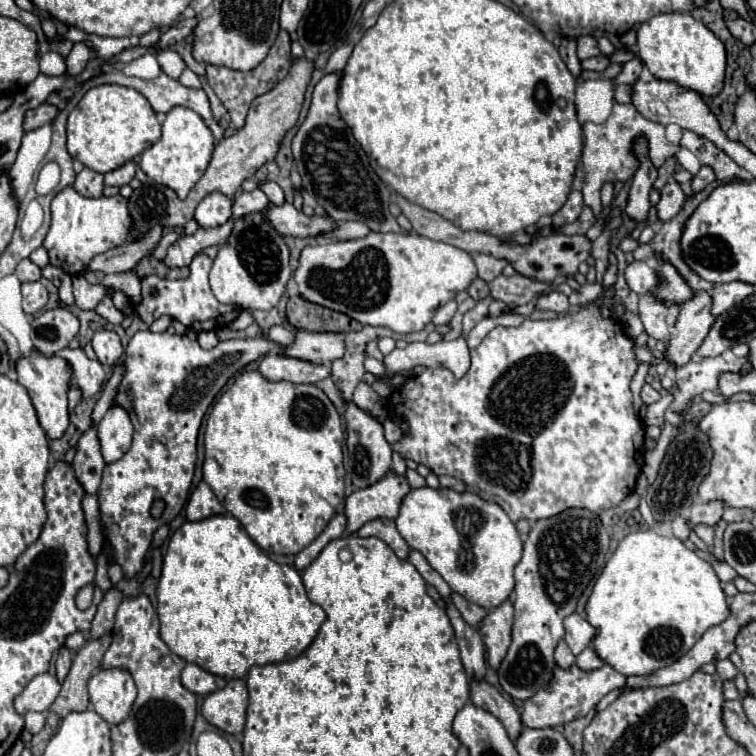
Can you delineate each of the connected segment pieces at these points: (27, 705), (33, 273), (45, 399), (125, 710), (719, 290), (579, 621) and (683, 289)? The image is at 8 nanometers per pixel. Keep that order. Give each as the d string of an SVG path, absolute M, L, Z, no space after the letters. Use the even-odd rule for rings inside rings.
M38 674L20 696L16 696L14 706L20 714L26 712L46 712L52 702L56 700L56 696L60 694L62 684L58 682L56 676L52 674Z
M24 258L18 264L18 268L16 268L16 276L18 276L20 282L34 282L34 280L40 280L42 272L40 272L40 268L34 262L30 262L28 258Z
M36 352L30 358L20 358L16 364L16 370L18 370L18 382L28 390L38 414L38 422L44 428L46 436L50 440L62 438L68 428L68 384L72 374L70 366L58 356L44 358L42 354Z
M98 670L88 682L96 714L110 726L124 722L136 700L136 686L126 670Z
M728 282L728 284L718 284L714 286L714 290L710 292L712 296L712 316L720 316L722 312L726 312L728 308L732 308L734 304L742 302L744 298L748 298L752 294L754 286L748 286L744 282Z
M576 612L564 618L564 628L566 628L564 640L566 640L566 644L570 646L570 650L572 650L574 656L578 656L584 648L588 648L590 642L592 642L592 638L594 638L594 634L596 634L596 628L592 628L592 626L590 626L582 616L578 616Z
M656 254L658 260L658 278L660 284L654 290L654 298L658 298L666 306L684 304L694 298L694 290L688 286L688 282L680 276L680 272L662 258L662 254Z

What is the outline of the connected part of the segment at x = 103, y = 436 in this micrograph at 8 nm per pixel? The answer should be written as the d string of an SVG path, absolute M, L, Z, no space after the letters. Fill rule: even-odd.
M110 408L96 426L100 452L106 464L116 462L132 444L132 422L122 408Z

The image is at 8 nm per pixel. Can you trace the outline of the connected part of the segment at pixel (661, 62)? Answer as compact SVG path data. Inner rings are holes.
M688 12L656 14L638 28L638 58L652 72L652 76L676 82L702 96L718 96L724 88L726 48L700 20Z

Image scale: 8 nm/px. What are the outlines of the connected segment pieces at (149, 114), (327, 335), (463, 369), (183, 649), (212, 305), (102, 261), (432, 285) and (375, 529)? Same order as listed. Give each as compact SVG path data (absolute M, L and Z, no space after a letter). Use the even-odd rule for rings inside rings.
M128 86L90 88L68 116L68 152L90 170L106 174L142 154L160 138L160 124L150 102Z
M296 330L296 342L284 350L286 356L324 364L332 362L336 358L342 358L344 354L344 334L332 334L332 332L304 332Z
M464 338L452 342L412 342L406 348L396 348L384 358L384 366L390 374L398 374L404 370L412 370L414 366L442 366L448 368L456 378L462 378L470 370L470 350Z
M218 514L218 516L210 516L206 520L186 522L184 526L180 526L172 534L172 538L168 542L166 556L164 556L164 564L162 564L162 576L158 580L158 618L160 618L160 636L170 646L170 650L174 654L184 658L186 662L198 664L200 668L204 668L204 670L208 670L208 672L212 672L216 676L222 676L222 678L230 680L230 678L244 678L246 672L250 670L250 666L256 666L256 664L272 664L272 662L286 662L286 660L298 658L312 644L312 640L316 638L318 628L326 620L326 614L324 614L324 610L318 604L310 602L310 598L306 596L302 578L296 572L296 568L292 568L288 564L276 564L270 556L266 556L252 542L252 538L246 534L242 524L234 516Z
M198 254L190 264L190 276L186 280L164 280L154 274L142 278L142 300L134 304L134 312L148 326L160 316L170 316L172 320L182 322L188 330L194 330L194 332L216 330L222 324L230 326L230 322L238 316L238 306L224 306L212 294L208 286L208 272L212 268L212 262L214 260L208 254ZM152 290L156 290L156 296L152 296Z
M154 226L140 240L126 242L124 246L112 248L112 250L92 258L92 262L88 264L88 270L100 270L104 274L134 270L134 266L138 264L140 258L144 258L156 250L156 246L160 244L160 238L162 238L162 226Z
M370 232L360 240L346 242L330 242L318 246L306 246L300 252L298 268L292 274L298 294L312 304L330 308L334 312L342 312L360 324L368 326L384 326L398 334L420 332L436 314L440 306L452 300L458 292L466 290L468 284L476 278L476 266L472 256L460 248L454 248L446 242L436 242L424 238L420 234L378 234Z
M372 520L368 524L364 524L360 530L358 530L358 536L360 538L370 538L370 536L376 536L380 540L384 540L392 550L394 554L400 558L400 560L408 560L408 554L410 554L410 546L404 542L404 538L398 534L396 530L396 524L392 520Z

